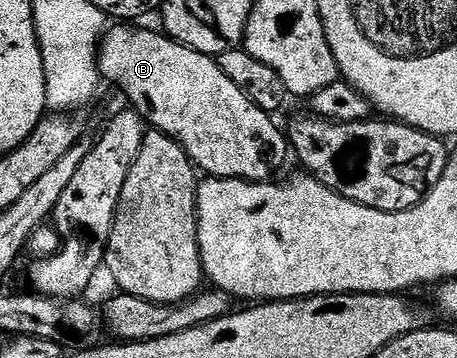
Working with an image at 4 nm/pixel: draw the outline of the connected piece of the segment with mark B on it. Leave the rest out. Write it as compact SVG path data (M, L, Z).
M114 25L102 36L98 48L98 69L103 80L115 83L126 94L131 108L137 111L153 130L172 137L185 149L199 172L215 179L246 179L265 183L286 163L288 139L273 123L271 112L260 109L220 69L217 58L205 55L183 43L177 43L157 30L145 31L142 25Z

